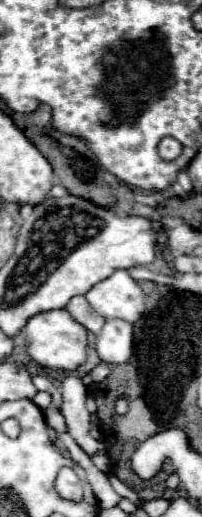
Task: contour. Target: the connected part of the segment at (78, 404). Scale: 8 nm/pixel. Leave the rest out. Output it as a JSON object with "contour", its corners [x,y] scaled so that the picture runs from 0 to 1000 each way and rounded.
{"contour":[[[332,727],[302,739],[302,762],[312,762],[312,805],[342,828],[342,839],[371,847],[371,855],[431,874],[460,878],[520,859],[500,851],[470,851],[441,843],[441,793],[421,789],[431,774],[431,750],[391,727]]]}

